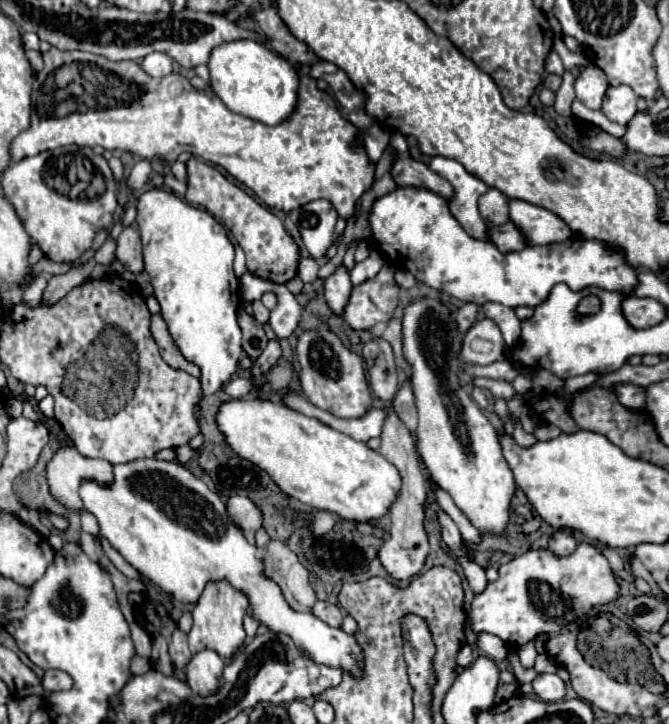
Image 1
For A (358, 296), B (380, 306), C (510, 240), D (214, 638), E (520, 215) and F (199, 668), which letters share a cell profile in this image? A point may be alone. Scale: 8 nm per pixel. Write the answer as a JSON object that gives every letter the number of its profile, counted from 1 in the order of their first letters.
{"A":1,"B":1,"C":2,"D":3,"E":4,"F":5}

